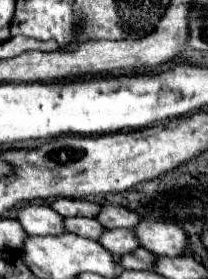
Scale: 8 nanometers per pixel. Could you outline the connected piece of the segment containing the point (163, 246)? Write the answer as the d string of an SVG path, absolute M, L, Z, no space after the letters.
M142 221L136 227L140 245L148 251L154 251L156 255L168 255L168 257L180 257L188 247L188 235L182 227L176 223L166 221Z

